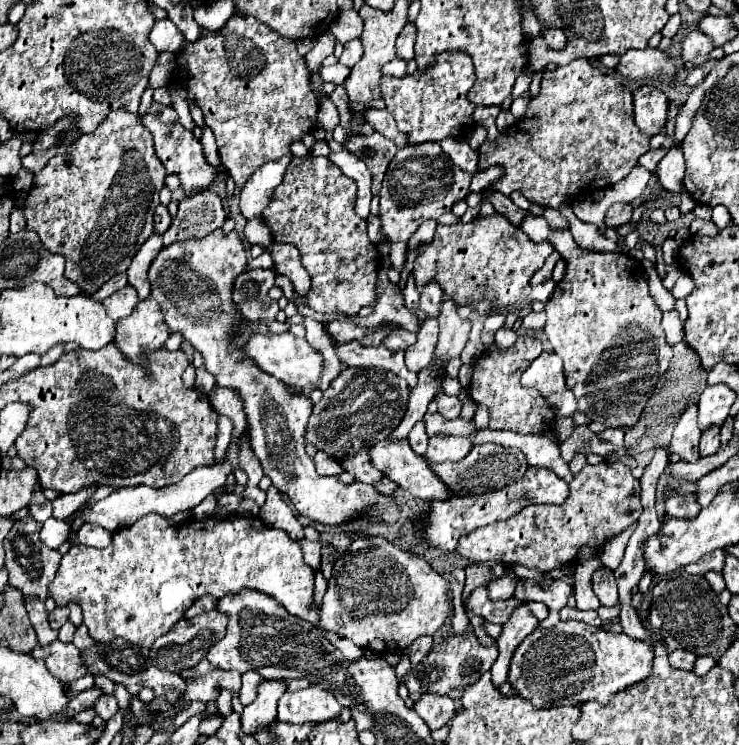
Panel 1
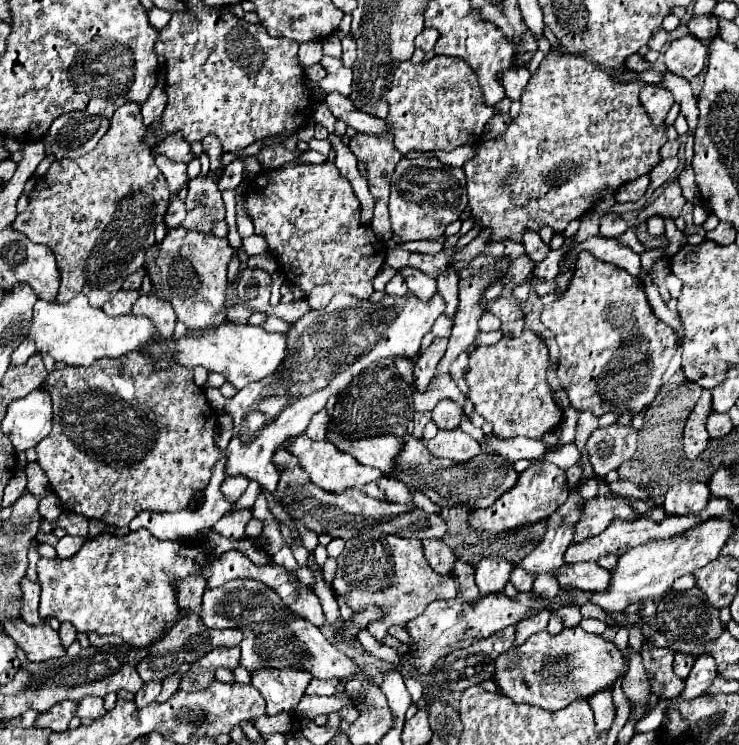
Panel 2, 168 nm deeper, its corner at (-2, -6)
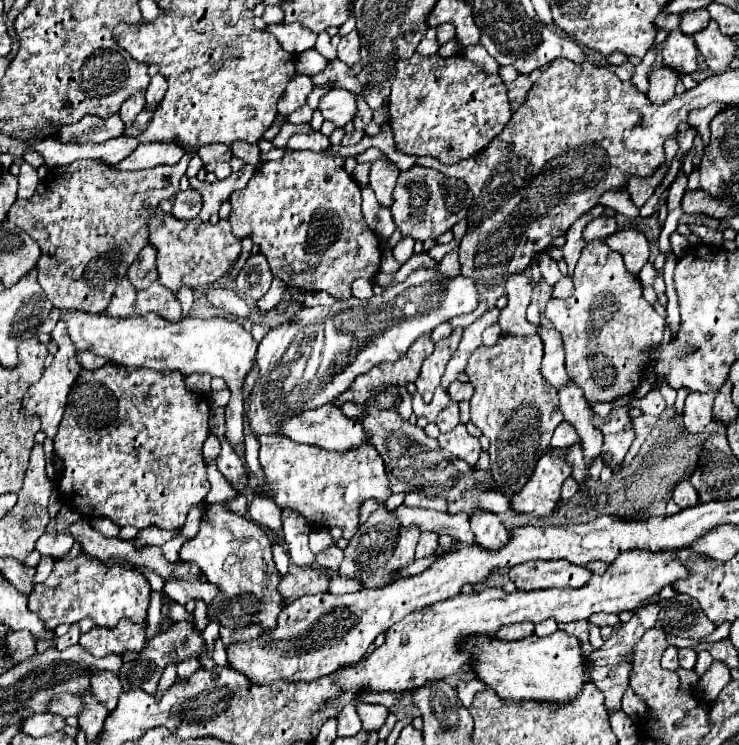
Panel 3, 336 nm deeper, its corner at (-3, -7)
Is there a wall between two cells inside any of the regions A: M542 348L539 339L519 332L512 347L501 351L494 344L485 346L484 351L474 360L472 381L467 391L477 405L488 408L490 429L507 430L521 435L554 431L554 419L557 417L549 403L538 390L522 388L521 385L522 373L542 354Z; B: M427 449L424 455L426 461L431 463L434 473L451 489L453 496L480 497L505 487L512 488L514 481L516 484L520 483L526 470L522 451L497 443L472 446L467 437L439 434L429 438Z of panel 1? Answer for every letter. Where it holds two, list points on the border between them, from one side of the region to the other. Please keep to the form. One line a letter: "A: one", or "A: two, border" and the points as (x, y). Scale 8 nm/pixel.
A: one
B: two, border (472, 446), (457, 461), (431, 463)

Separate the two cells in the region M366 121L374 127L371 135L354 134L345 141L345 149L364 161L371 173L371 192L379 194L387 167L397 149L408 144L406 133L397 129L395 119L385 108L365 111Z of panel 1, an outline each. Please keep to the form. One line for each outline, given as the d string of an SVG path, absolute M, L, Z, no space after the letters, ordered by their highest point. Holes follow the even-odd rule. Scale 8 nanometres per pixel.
M385 108L382 110L368 109L365 111L365 119L376 132L394 142L397 149L403 149L408 144L406 133L397 129L393 115Z
M378 132L371 135L354 134L345 141L345 149L368 166L371 173L371 192L379 194L387 167L397 152L394 142Z

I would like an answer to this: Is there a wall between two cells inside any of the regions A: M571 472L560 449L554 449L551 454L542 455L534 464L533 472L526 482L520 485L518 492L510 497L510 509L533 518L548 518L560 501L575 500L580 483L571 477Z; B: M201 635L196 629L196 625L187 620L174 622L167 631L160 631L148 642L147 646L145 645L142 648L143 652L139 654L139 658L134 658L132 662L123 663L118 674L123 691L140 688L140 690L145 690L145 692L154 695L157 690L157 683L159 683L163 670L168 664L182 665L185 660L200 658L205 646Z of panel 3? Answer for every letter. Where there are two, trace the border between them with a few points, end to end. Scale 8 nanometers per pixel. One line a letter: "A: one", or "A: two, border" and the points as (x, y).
A: two, border (570, 475), (564, 480), (561, 487), (560, 495), (562, 500)
B: one

